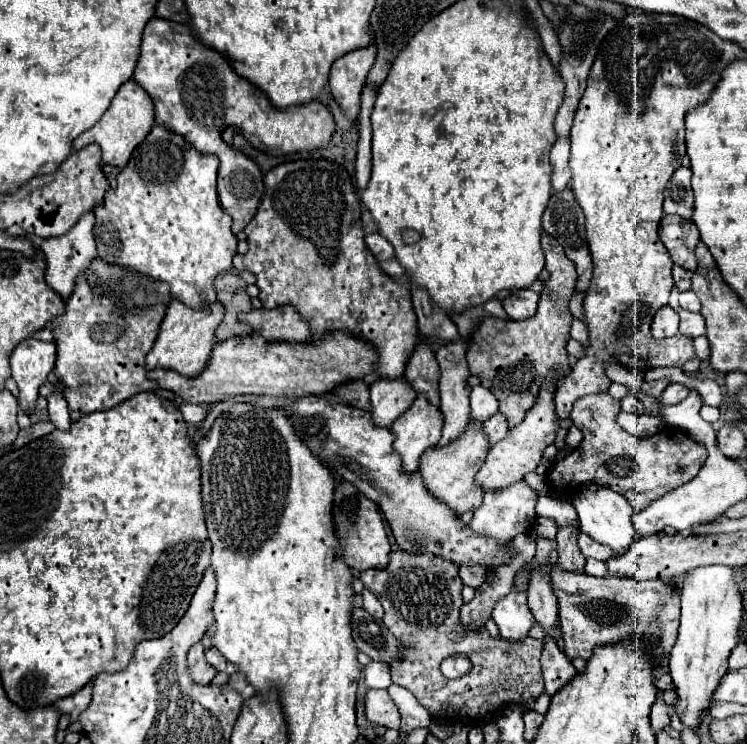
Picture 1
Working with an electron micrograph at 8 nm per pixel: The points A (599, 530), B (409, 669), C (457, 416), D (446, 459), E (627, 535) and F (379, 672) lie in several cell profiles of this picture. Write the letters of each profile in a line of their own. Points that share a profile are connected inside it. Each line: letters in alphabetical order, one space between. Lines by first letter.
A E
B
C
D
F

